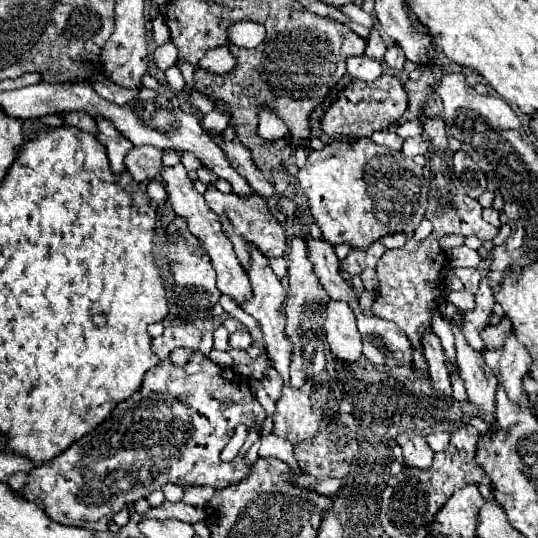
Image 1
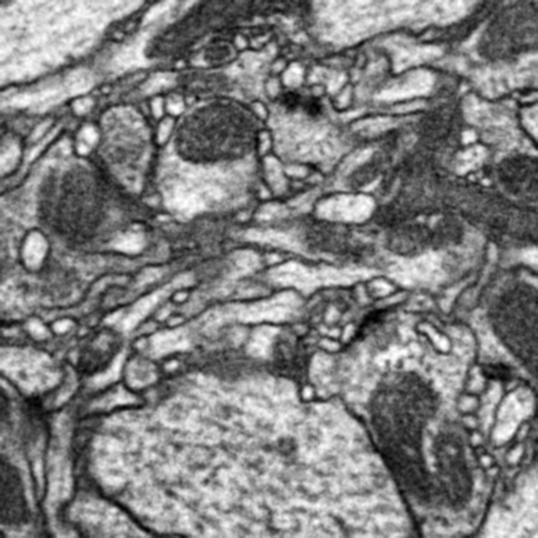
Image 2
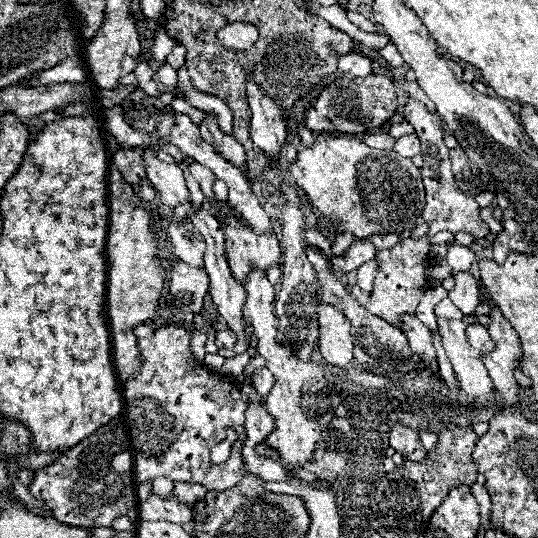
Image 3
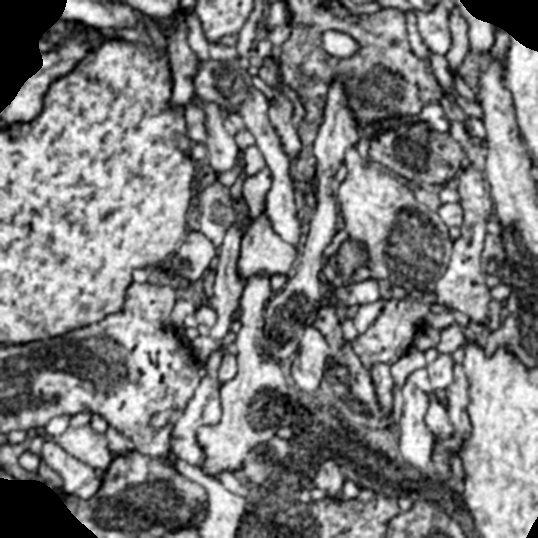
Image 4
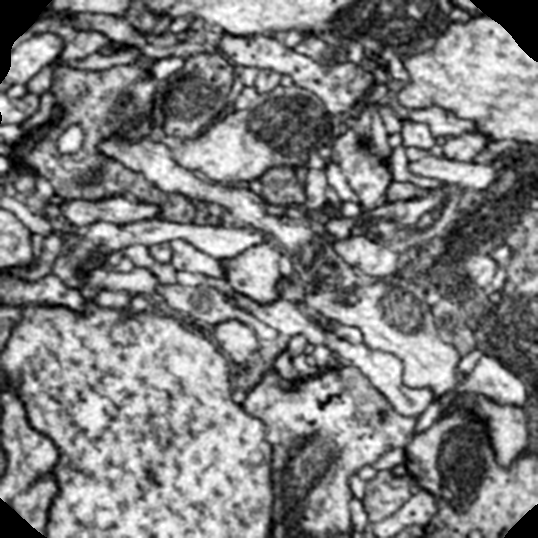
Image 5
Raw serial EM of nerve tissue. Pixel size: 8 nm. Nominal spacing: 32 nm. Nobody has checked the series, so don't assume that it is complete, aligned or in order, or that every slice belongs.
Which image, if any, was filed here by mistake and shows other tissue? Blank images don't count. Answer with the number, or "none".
none

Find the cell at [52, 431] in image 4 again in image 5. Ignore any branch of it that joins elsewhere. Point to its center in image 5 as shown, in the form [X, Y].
[359, 516]

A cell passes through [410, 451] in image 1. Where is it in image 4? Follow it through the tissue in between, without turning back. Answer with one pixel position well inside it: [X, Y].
[329, 476]

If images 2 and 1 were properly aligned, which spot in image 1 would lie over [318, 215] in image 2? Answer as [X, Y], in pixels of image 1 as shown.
[331, 307]

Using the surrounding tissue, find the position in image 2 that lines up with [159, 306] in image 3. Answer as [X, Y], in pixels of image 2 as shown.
[286, 374]

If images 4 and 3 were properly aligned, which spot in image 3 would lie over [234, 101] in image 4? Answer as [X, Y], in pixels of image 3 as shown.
[160, 131]

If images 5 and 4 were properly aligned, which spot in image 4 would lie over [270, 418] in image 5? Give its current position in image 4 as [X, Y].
[126, 312]

